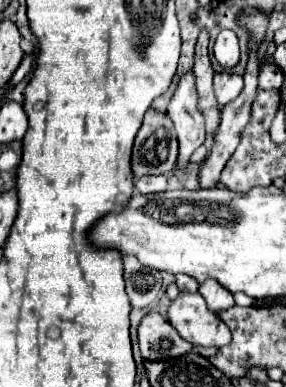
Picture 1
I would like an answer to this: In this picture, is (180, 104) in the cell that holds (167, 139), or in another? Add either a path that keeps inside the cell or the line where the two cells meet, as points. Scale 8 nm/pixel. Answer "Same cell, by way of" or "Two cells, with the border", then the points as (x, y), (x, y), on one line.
Two cells, with the border (167, 111), (169, 118), (171, 118), (171, 120), (173, 121), (178, 136), (179, 155), (177, 168)

